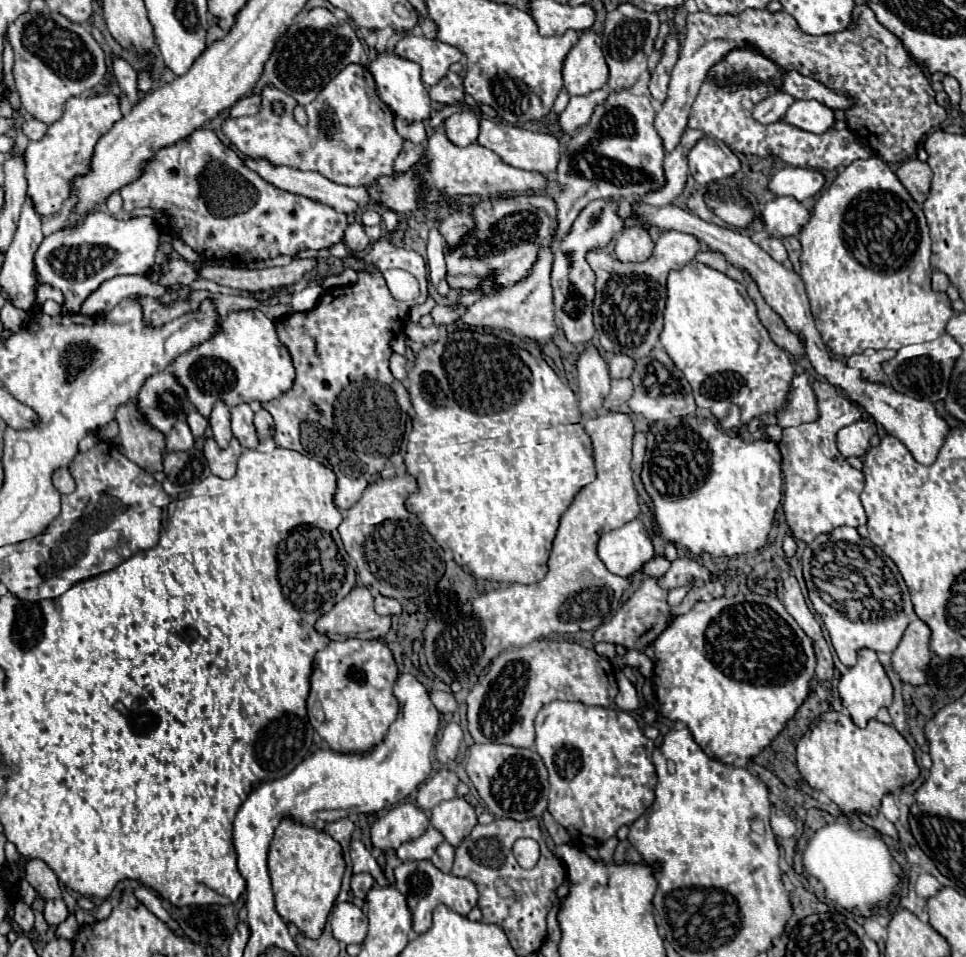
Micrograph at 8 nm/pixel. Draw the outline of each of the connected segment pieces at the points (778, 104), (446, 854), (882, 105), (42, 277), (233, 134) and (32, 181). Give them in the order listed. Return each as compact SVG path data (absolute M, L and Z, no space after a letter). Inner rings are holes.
M775 92L771 94L769 98L761 100L757 106L753 106L753 118L761 124L771 124L771 122L777 122L785 112L787 108L793 104L793 98L789 94L781 94L781 92Z
M441 842L441 844L437 846L437 854L431 858L431 862L433 862L439 870L449 872L451 866L453 866L453 856L455 856L455 848L453 848L451 844L447 844L447 842Z
M867 4L853 8L853 28L845 28L843 32L825 34L825 36L809 36L801 32L797 22L793 22L793 16L785 12L771 14L767 10L745 10L737 16L713 16L707 12L695 12L687 16L685 42L681 46L677 64L671 72L667 98L661 104L661 110L657 112L657 118L655 118L655 128L659 136L663 138L665 152L671 152L679 144L687 128L687 116L689 116L691 104L695 96L699 94L699 88L705 82L711 66L721 62L721 58L725 58L725 54L729 54L729 50L735 50L737 46L753 46L753 50L759 50L761 54L765 54L765 58L777 62L777 66L781 66L783 70L795 70L803 76L809 76L829 86L829 90L841 90L841 94L849 94L849 98L857 98L857 106L853 106L853 110L845 110L845 122L849 130L857 134L857 140L865 148L869 148L873 156L881 158L887 164L899 164L915 156L917 146L923 142L923 138L935 126L939 126L947 116L945 108L935 102L935 92L929 84L929 78L921 70L921 66L913 62L913 58L909 58L909 52L905 50L903 42L877 22L873 10Z
M91 212L73 226L47 236L35 252L33 272L37 286L47 284L65 294L63 314L77 314L83 300L105 280L117 274L149 274L159 246L157 222L149 216L115 220L111 214Z
M349 64L341 70L317 98L305 106L307 126L297 124L293 108L297 100L277 88L261 92L261 110L255 116L227 118L223 134L235 148L249 158L265 158L273 166L289 166L297 170L315 170L335 184L361 186L371 184L393 172L393 162L403 148L403 138L393 128L393 112L375 92L371 72L359 64ZM281 100L285 114L275 116L271 102Z
M111 92L97 96L73 96L65 102L63 116L47 128L45 138L39 142L29 142L25 152L25 176L29 182L27 194L41 216L57 214L61 206L75 194L73 180L89 172L97 140L107 134L121 116L119 98Z

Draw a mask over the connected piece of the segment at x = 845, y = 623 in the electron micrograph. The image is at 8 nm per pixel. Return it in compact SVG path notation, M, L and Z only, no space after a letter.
M897 570L891 572L877 572L875 576L867 578L869 590L871 594L865 598L865 608L869 610L871 618L867 622L851 622L847 616L841 616L837 608L831 608L827 602L821 600L821 596L813 580L807 580L808 596L813 602L815 612L821 616L823 626L829 632L831 638L831 646L837 654L837 658L845 664L845 666L853 666L855 664L855 656L861 648L869 648L875 652L893 652L907 628L907 624L911 622L913 616L913 606L909 600L909 592L905 588L905 582L899 578Z

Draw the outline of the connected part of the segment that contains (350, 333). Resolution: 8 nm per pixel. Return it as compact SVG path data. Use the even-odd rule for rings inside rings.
M385 238L377 240L377 242L373 244L371 252L369 252L365 258L353 258L353 256L345 258L345 266L347 266L347 268L355 268L355 270L359 272L359 280L357 280L355 284L351 284L351 286L339 286L339 288L329 288L329 290L321 296L319 304L317 304L313 310L309 310L309 312L295 312L295 314L289 314L287 318L283 318L283 320L277 322L277 334L279 334L281 342L283 342L283 344L289 348L289 352L291 352L297 378L295 378L295 384L293 384L291 390L287 390L287 392L285 392L283 396L279 396L277 400L271 400L271 402L265 402L265 404L263 404L263 408L269 410L271 416L273 416L273 420L275 420L275 444L277 444L277 446L289 448L289 450L295 450L295 452L301 452L301 454L305 454L305 456L309 456L309 458L321 462L323 466L329 466L329 468L335 472L335 476L337 476L337 490L335 490L333 502L335 502L335 506L337 506L339 510L351 508L351 506L361 498L363 490L365 490L371 482L377 480L379 472L387 466L387 460L389 460L389 456L393 454L393 448L399 446L399 442L401 442L401 438L403 438L405 420L407 420L407 410L409 410L411 402L409 402L409 394L407 394L405 386L403 386L397 378L393 378L393 374L391 374L391 370L389 370L391 340L403 330L403 326L405 326L405 322L407 322L407 316L409 316L409 308L411 308L413 304L425 302L425 298L427 298L427 270L425 270L425 260L423 260L417 252L413 252L413 250L409 250L409 248L395 248L395 246L393 246L389 240L385 240ZM365 262L375 264L375 266L379 268L379 272L377 272L377 274L365 274L365 272L363 272L363 264L365 264ZM389 268L409 270L409 274L413 274L413 276L417 278L417 282L419 282L419 286L421 286L421 294L419 294L415 300L411 300L411 302L399 302L399 300L395 300L395 298L391 296L387 284L385 284L385 278L381 276L381 272L383 272L383 270L389 270ZM353 402L355 402L355 418L357 418L357 412L359 412L359 428L357 428L355 418L353 418L353 414L351 414L351 412L353 412L353 410L351 410L351 408L353 408Z

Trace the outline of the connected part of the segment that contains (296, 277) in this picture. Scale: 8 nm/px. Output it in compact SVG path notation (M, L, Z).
M295 258L289 266L283 268L263 268L263 270L247 270L247 268L223 268L223 266L197 266L197 274L205 280L217 282L219 286L239 288L239 290L269 290L291 286L303 278L303 274L317 268L317 258Z

